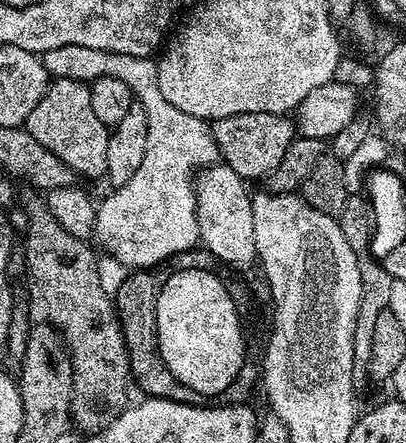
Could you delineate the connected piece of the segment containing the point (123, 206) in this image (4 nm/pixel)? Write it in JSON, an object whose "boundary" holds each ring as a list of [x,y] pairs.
{"boundary":[[[56,46],[52,50],[41,53],[40,59],[43,66],[45,66],[49,72],[49,75],[59,80],[81,80],[83,82],[89,82],[96,78],[104,78],[105,76],[108,78],[120,78],[120,82],[124,82],[124,86],[128,86],[128,90],[134,92],[135,101],[141,104],[142,109],[144,110],[144,116],[148,118],[148,142],[146,143],[146,149],[144,150],[144,158],[136,170],[136,174],[132,174],[132,178],[128,178],[128,182],[117,185],[117,187],[113,189],[114,193],[112,193],[103,204],[99,203],[97,205],[93,233],[96,240],[99,240],[108,251],[114,252],[115,258],[118,259],[120,263],[127,264],[127,269],[130,270],[153,268],[163,262],[169,261],[170,257],[180,254],[181,252],[187,252],[190,248],[195,247],[200,240],[197,224],[197,194],[195,192],[196,173],[211,165],[217,165],[220,160],[220,155],[216,142],[214,141],[211,125],[207,123],[207,121],[196,118],[192,114],[184,114],[184,110],[172,106],[172,102],[168,102],[168,98],[164,98],[164,93],[160,91],[158,60],[149,56],[133,56],[132,54],[116,54],[115,52],[109,52],[108,50],[92,50],[92,46]]]}

